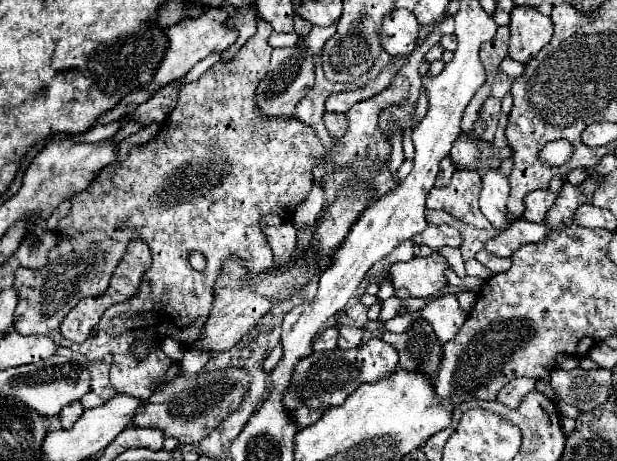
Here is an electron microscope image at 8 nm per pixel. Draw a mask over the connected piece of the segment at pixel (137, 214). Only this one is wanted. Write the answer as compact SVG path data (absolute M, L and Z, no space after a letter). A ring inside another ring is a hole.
M258 18L256 34L240 48L234 60L218 62L208 68L196 82L182 86L178 106L162 124L154 140L132 148L124 162L110 164L84 192L78 192L74 194L74 198L70 198L72 208L58 222L60 240L58 246L50 250L48 264L40 270L30 270L22 266L16 270L16 332L24 336L50 336L56 344L86 354L92 360L100 360L106 354L112 354L110 381L115 390L146 400L150 398L154 384L166 374L168 366L172 364L172 360L162 350L162 340L174 338L184 348L190 348L202 334L202 324L206 324L214 300L212 290L224 260L230 254L238 254L248 264L252 274L268 270L274 264L272 250L260 228L260 216L274 212L280 214L284 220L292 220L296 206L306 200L306 194L312 188L314 178L310 178L310 166L314 166L314 162L322 162L322 158L326 156L326 148L322 146L312 126L300 122L294 116L262 116L260 108L256 106L256 88L268 74L270 66L270 34L272 26ZM134 238L142 238L150 246L152 254L152 266L142 278L138 296L134 296L130 302L110 306L96 326L96 336L88 338L84 344L74 344L62 338L60 324L66 314L82 298L96 298L106 292L112 272L124 258L126 246ZM192 252L200 252L206 258L204 272L196 272L190 266L188 258ZM136 338L152 344L146 358L136 358L132 354Z

